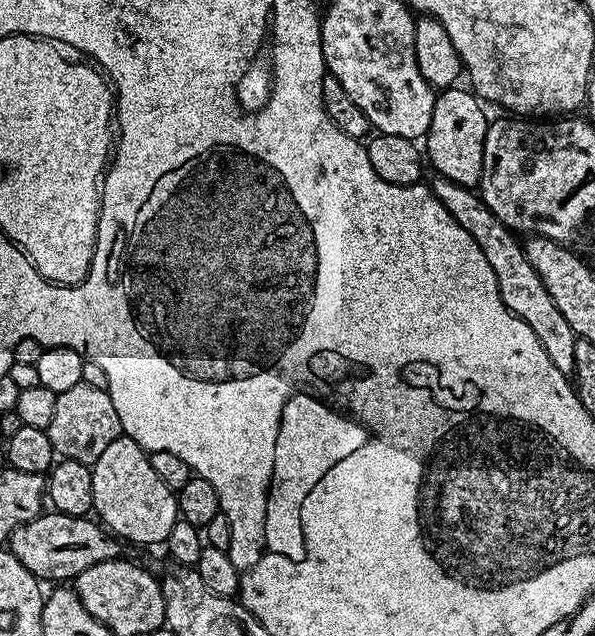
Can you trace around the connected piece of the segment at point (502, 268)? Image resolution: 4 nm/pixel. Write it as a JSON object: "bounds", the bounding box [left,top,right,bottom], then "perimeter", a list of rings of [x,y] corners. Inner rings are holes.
{"bounds":[431,176,578,376],"perimeter":[[[440,176],[434,179],[434,182],[431,182],[433,195],[441,201],[443,208],[447,208],[451,216],[455,216],[459,228],[467,228],[467,232],[471,232],[471,240],[475,240],[475,244],[483,248],[483,256],[487,256],[487,264],[491,264],[491,272],[495,272],[503,304],[507,304],[507,308],[515,316],[519,316],[519,320],[523,320],[523,324],[527,324],[531,332],[535,332],[535,336],[539,336],[539,344],[543,346],[543,352],[551,356],[551,364],[555,364],[555,368],[559,368],[559,372],[566,376],[572,375],[578,336],[563,317],[563,312],[555,308],[555,300],[551,300],[551,292],[547,292],[539,272],[531,268],[531,260],[527,260],[522,239],[502,224],[499,216],[491,212],[491,208],[487,208],[480,193]]]}

